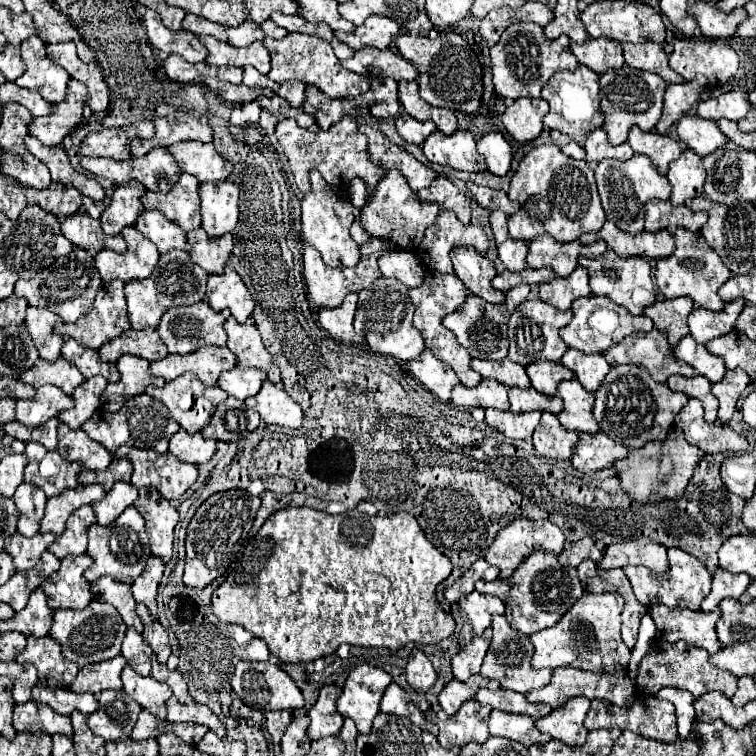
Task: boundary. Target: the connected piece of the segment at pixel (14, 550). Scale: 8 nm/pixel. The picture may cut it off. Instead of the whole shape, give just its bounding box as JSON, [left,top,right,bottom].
[6,533,56,571]

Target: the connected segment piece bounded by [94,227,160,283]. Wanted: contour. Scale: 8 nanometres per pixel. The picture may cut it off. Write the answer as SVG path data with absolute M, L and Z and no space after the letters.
M130 227L122 231L122 237L128 243L126 255L118 255L110 249L102 249L94 259L98 273L106 283L114 279L120 279L124 283L146 279L146 275L150 275L154 265L158 263L160 257L158 249L138 229Z

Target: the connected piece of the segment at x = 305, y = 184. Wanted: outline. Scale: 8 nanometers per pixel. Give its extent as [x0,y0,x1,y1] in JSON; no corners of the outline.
[276,117,386,201]

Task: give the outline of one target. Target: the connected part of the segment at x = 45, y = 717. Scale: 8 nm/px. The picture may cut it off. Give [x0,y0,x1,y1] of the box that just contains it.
[14,701,72,737]

